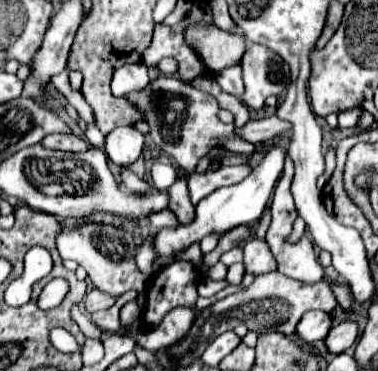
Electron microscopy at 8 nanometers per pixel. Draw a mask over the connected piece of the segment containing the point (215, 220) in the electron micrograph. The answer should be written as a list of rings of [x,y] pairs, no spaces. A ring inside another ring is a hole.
[[[277,147],[273,151],[267,151],[261,161],[251,169],[251,173],[241,181],[241,183],[235,183],[231,187],[223,187],[223,189],[217,189],[215,193],[211,193],[209,197],[205,197],[203,201],[199,201],[197,205],[197,217],[191,225],[179,225],[177,229],[163,229],[157,237],[155,237],[155,251],[161,255],[161,265],[159,261],[155,261],[155,273],[159,269],[163,269],[163,265],[171,263],[171,257],[175,251],[179,249],[185,249],[189,247],[191,243],[195,241],[201,241],[205,235],[209,233],[219,233],[223,235],[227,229],[233,229],[237,225],[245,225],[245,223],[255,223],[261,213],[265,211],[267,207],[267,201],[271,199],[271,193],[275,189],[275,183],[279,181],[281,173],[283,173],[283,165],[285,165],[285,149],[283,147]]]

